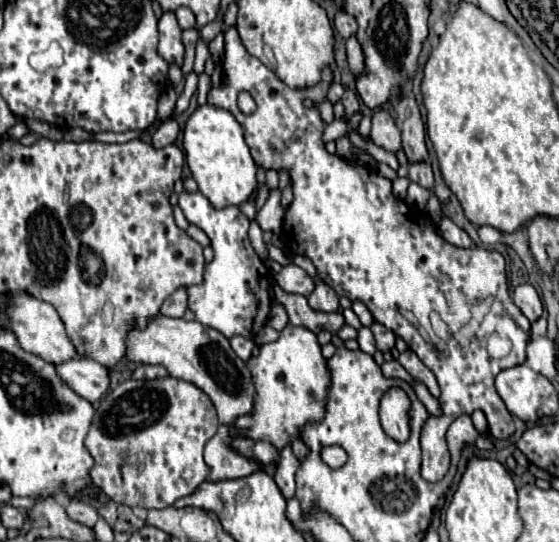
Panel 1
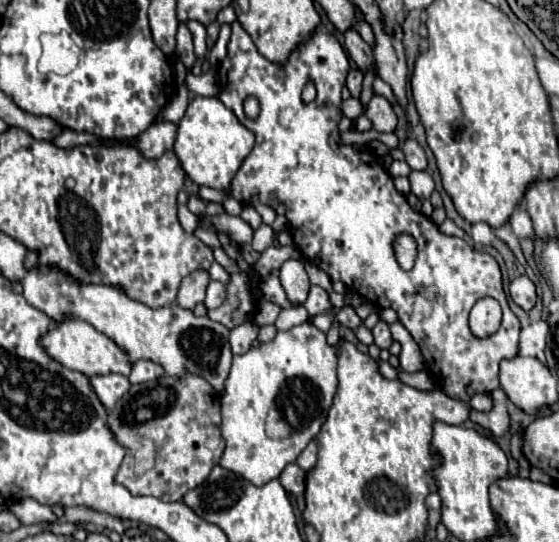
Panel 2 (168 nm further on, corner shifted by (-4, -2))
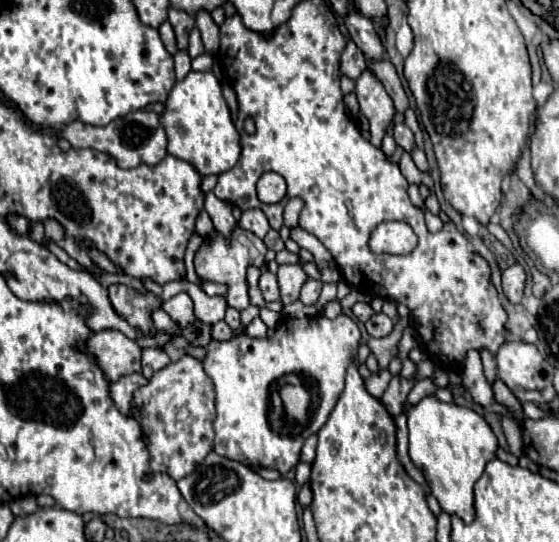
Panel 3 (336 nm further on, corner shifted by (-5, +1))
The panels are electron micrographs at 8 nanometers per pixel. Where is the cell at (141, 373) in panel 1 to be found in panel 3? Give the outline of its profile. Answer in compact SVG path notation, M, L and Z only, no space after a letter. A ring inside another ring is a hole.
M143 348L143 376L149 380L155 372L163 370L169 364L169 356L161 348Z

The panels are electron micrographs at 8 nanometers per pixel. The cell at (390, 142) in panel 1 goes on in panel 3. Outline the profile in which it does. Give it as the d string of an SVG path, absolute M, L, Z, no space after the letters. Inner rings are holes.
M365 68L363 74L355 80L355 94L361 114L371 124L371 144L381 148L383 132L393 122L393 114L395 114L393 102L385 92L383 84L375 78L375 74L369 68Z

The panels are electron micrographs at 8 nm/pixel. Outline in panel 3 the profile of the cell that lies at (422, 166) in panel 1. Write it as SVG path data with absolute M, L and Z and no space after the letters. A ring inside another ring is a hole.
M397 122L393 124L393 138L395 142L403 148L403 150L411 150L415 146L415 140L413 140L413 132L409 130L409 126L405 122Z

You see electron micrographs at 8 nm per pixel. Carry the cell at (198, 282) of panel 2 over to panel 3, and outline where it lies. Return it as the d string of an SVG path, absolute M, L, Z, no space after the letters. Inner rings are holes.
M239 224L233 228L231 238L227 240L221 232L211 230L209 234L203 236L203 244L199 246L195 254L195 270L201 280L211 280L227 286L227 300L235 300L237 310L245 310L249 306L249 294L247 294L247 268L265 266L265 244L261 238L257 238L253 232L243 230Z

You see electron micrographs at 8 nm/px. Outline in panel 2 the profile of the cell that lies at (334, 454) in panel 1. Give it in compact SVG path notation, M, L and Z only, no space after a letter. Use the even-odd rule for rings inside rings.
M310 441L308 447L298 455L296 463L298 463L304 471L310 471L310 469L316 465L316 459L318 459L318 447L316 447L316 441Z

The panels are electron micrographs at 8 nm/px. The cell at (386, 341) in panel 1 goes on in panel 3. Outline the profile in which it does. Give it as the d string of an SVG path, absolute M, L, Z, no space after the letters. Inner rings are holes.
M383 312L379 314L373 314L367 322L365 322L365 328L367 332L373 336L373 338L383 338L387 336L391 330L393 330L393 320L389 316L385 316Z

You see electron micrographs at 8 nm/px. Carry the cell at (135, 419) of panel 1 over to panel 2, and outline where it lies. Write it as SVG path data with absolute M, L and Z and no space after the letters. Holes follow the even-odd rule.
M184 375L184 377L160 377L156 381L134 385L130 387L124 397L118 401L118 405L108 411L108 429L112 431L114 439L128 447L128 459L124 461L122 471L118 471L116 479L120 485L130 489L134 495L152 495L162 501L182 501L182 497L190 491L202 485L206 477L210 475L210 469L218 465L224 449L224 441L220 435L220 395L198 375ZM144 441L150 441L154 445L154 461L152 467L144 473L136 471L136 453Z

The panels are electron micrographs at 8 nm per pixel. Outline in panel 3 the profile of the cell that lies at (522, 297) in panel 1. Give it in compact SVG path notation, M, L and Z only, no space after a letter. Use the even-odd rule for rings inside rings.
M513 264L513 266L505 268L503 276L501 276L501 286L503 286L503 294L507 296L509 302L513 302L513 304L521 302L523 286L525 286L525 270L523 270L523 266Z

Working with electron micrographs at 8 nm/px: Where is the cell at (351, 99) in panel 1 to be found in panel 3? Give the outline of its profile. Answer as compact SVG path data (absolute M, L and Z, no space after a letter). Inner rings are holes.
M349 40L341 54L341 74L355 80L365 68L367 68L367 60L365 60L363 52L355 46L353 40Z

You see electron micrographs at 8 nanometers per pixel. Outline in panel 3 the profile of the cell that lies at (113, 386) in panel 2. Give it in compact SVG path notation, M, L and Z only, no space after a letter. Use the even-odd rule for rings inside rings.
M129 374L123 376L119 382L111 384L111 398L115 402L115 406L123 412L123 414L131 414L131 402L133 402L133 392L141 386L147 384L147 378L143 378L143 374Z

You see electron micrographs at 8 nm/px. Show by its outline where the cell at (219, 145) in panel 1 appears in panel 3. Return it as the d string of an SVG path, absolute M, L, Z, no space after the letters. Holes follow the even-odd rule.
M191 70L187 78L175 82L171 94L167 96L165 112L161 112L159 118L169 140L167 152L193 164L201 176L221 174L237 164L241 154L239 134L221 94L221 84L213 72Z

